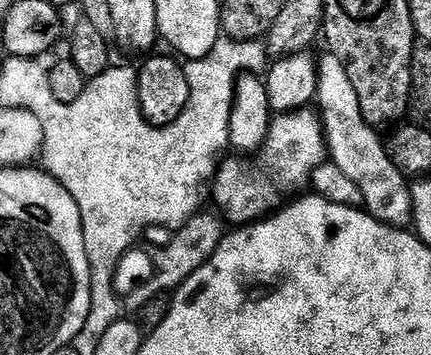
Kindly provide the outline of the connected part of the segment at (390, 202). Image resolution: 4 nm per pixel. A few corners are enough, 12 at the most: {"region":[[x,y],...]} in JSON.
{"region":[[337,57],[318,63],[330,161],[367,213],[410,227],[408,179],[362,119]]}

